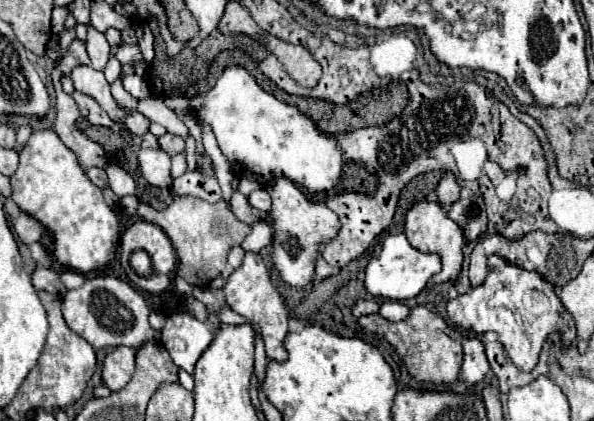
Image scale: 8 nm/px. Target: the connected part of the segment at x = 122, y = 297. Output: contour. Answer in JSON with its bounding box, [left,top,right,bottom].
[63,277,159,349]

